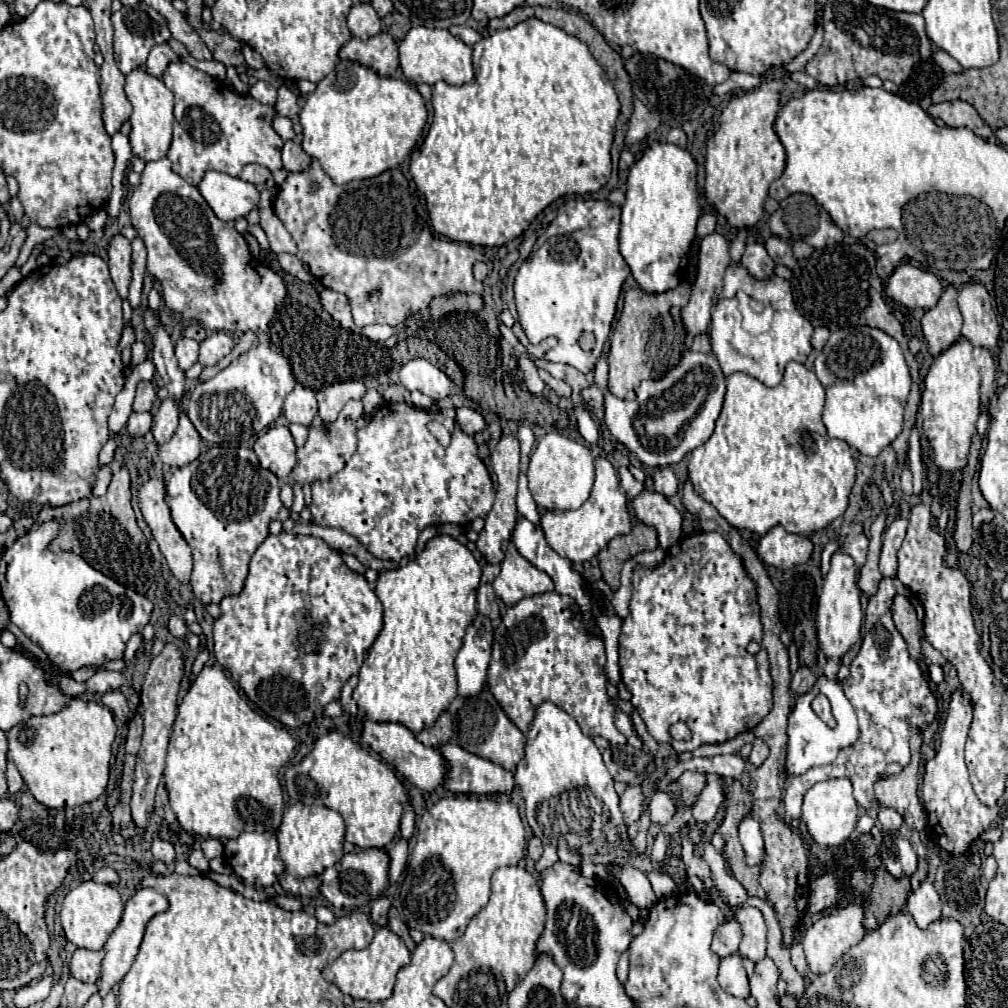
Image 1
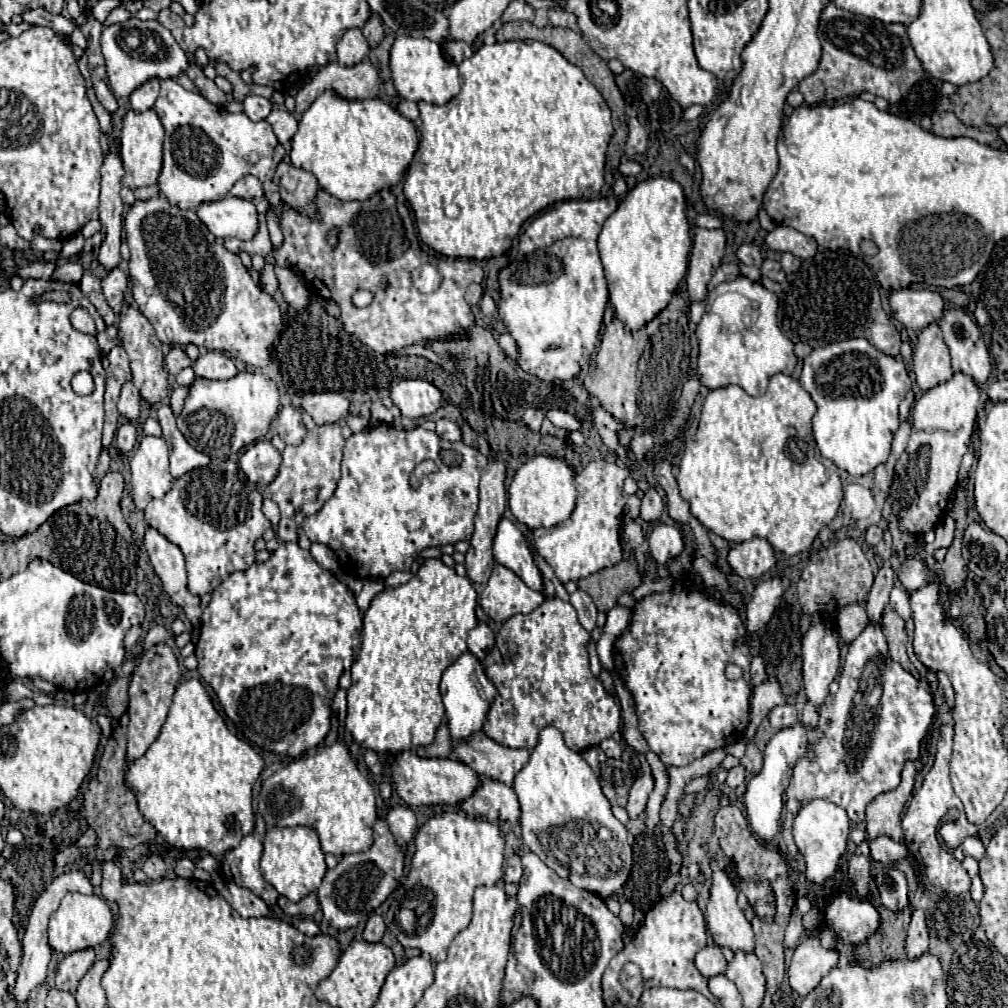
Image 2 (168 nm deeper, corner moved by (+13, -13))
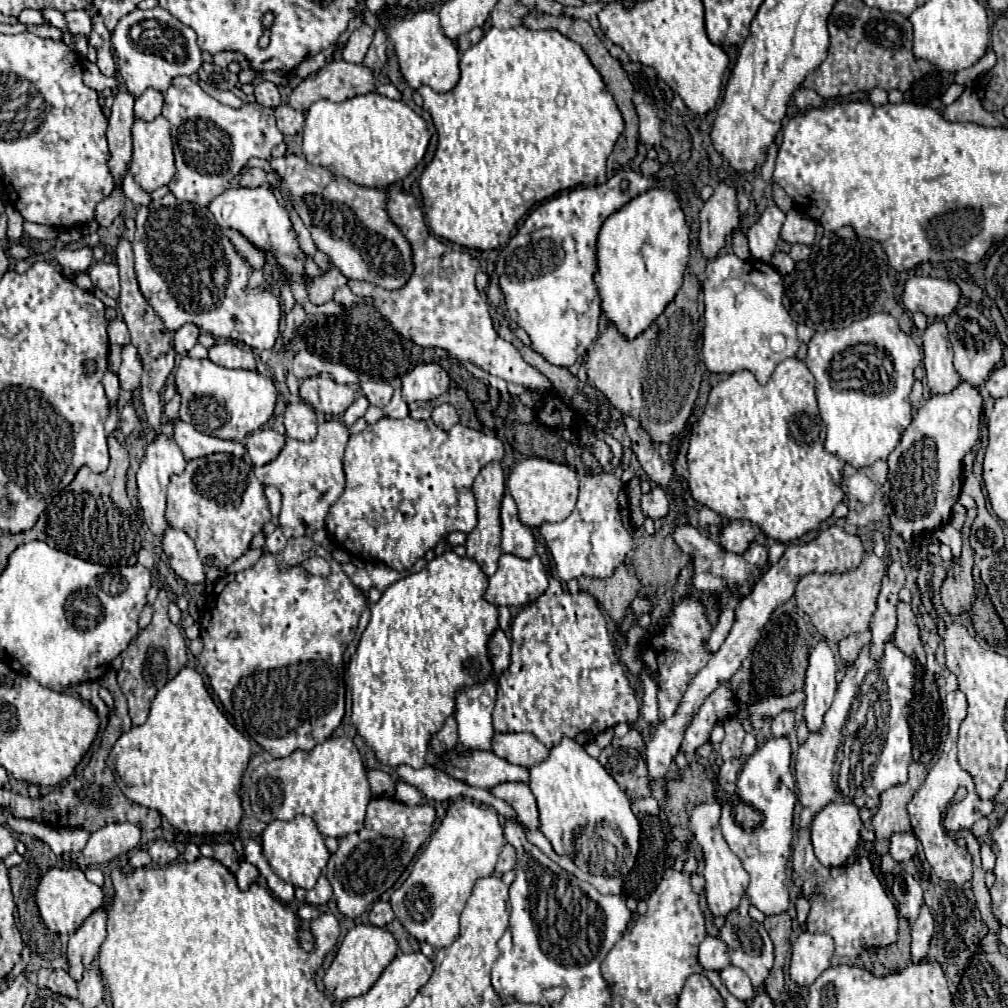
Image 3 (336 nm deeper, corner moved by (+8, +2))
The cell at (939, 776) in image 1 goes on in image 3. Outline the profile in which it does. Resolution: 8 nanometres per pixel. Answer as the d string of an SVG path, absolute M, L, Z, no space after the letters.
M951 692L947 694L947 700L944 702L946 712L949 714L948 727L949 732L945 740L945 750L943 756L937 760L937 764L927 772L927 778L923 782L923 786L913 794L911 802L907 804L909 810L909 818L911 818L911 826L913 826L913 834L915 838L923 844L927 862L931 864L933 872L945 880L945 882L955 882L955 884L963 884L967 880L971 880L973 872L971 872L971 854L967 852L967 848L955 844L955 840L951 840L947 836L947 830L943 828L943 816L947 810L947 804L951 802L955 790L959 786L963 786L963 772L961 766L957 764L957 730L961 720L967 714L967 700L963 696L963 692Z

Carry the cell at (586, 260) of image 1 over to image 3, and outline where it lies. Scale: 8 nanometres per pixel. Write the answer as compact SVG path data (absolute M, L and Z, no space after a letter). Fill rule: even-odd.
M621 170L613 178L609 178L605 184L565 190L565 192L553 196L553 200L549 198L543 204L539 204L527 216L527 220L523 222L519 232L499 252L495 272L499 274L499 286L505 296L507 310L509 310L509 314L515 316L515 322L529 334L531 348L537 354L541 354L549 364L565 366L565 368L573 366L579 358L583 358L587 348L597 338L599 316L601 316L601 298L599 298L599 288L595 284L599 228L609 214L613 214L623 204L627 204L633 196L645 192L651 186L655 186L653 180L647 180L645 176L641 176L633 170ZM623 180L629 180L627 190L621 190Z

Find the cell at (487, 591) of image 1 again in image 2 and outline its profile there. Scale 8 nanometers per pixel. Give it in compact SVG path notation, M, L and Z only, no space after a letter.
M478 623L468 635L468 649L478 661L484 661L490 647L494 647L494 633L486 623Z

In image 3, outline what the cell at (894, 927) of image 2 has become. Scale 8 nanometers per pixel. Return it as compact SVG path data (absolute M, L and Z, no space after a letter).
M899 916L899 938L897 942L877 948L877 950L867 950L861 954L861 960L865 964L861 964L863 968L875 972L877 976L885 976L891 972L897 972L901 968L905 968L911 962L911 954L909 954L909 946L911 946L911 934L909 934L909 922Z

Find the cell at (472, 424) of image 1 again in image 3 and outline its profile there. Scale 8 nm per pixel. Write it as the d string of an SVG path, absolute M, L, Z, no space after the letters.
M441 404L441 406L437 406L437 408L433 410L431 418L433 418L435 424L441 426L443 430L449 430L449 428L453 428L453 426L459 422L459 416L457 416L457 412L455 412L455 408L453 408L451 404Z

